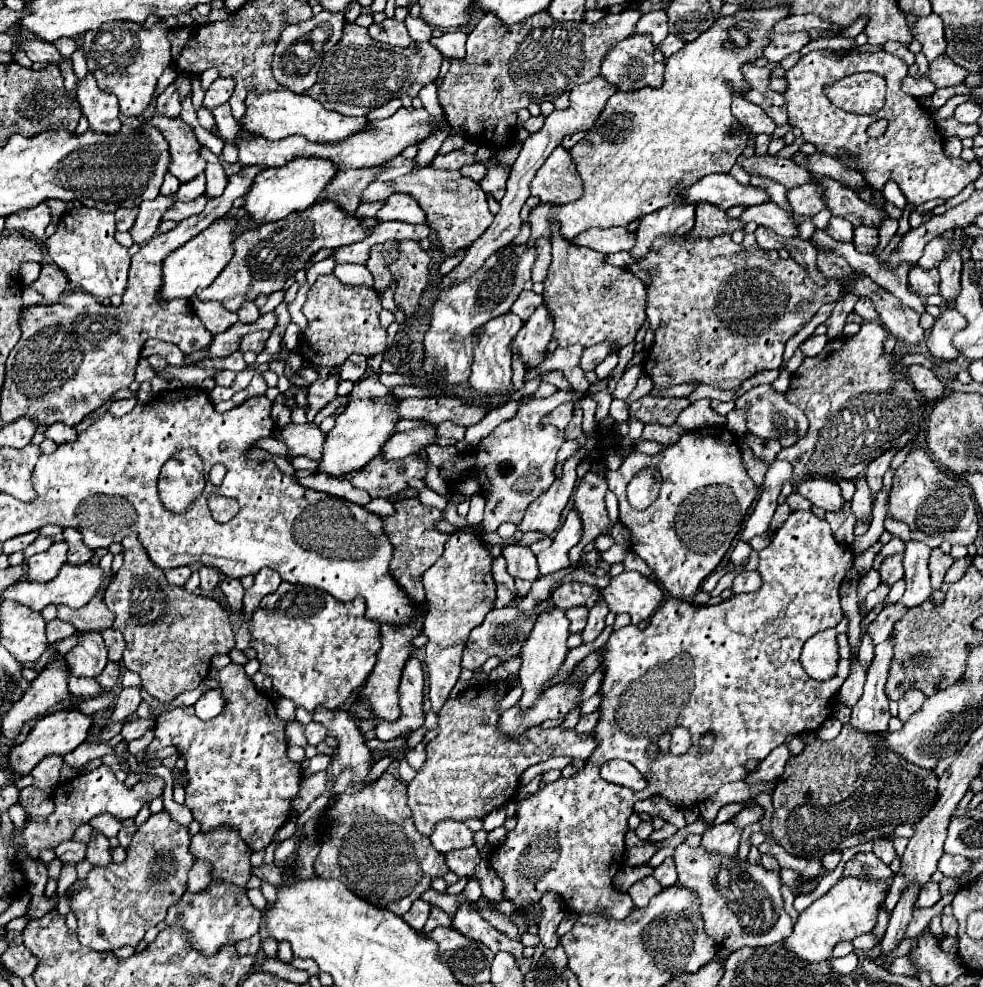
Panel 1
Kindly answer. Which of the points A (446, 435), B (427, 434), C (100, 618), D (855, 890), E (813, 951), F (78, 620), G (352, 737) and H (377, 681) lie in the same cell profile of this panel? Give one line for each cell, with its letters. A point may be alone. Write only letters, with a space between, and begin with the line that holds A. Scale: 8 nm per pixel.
A
B
C F
D E
G
H

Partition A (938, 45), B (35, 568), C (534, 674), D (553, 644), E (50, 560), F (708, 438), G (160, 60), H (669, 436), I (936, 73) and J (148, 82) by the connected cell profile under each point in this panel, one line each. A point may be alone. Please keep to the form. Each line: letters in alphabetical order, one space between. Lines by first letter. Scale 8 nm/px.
A
B E
C D
F
G J
H
I

